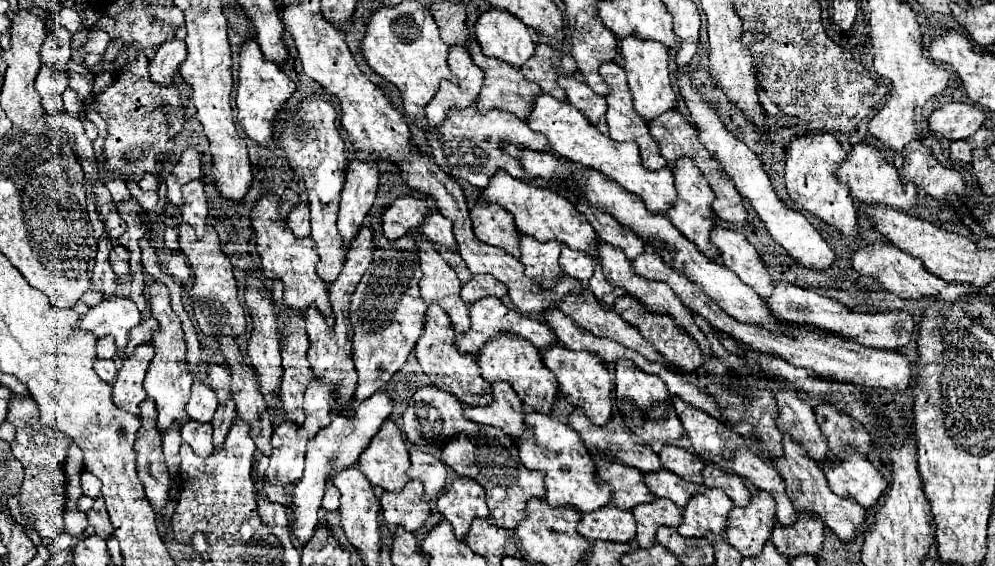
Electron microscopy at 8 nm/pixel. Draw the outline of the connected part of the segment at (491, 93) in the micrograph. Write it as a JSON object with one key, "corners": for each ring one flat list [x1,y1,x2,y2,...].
{"corners":[[480,48,476,50,476,64,484,70,482,100,478,100,478,110,506,110,516,114,520,120,526,120,532,112,536,96,542,94,542,88,526,80,520,70,500,62,496,58,486,58]]}

